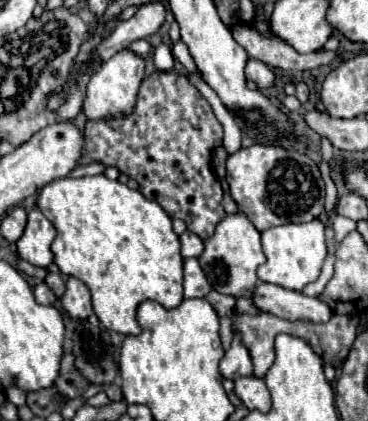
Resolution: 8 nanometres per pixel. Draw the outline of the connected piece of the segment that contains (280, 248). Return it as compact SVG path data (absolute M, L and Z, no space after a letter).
M315 218L307 224L283 224L283 226L275 226L269 228L261 234L261 244L263 244L263 252L267 256L267 262L263 266L259 266L257 270L257 278L261 282L267 284L277 284L283 286L287 290L303 290L309 282L315 282L327 248L325 248L325 224Z

